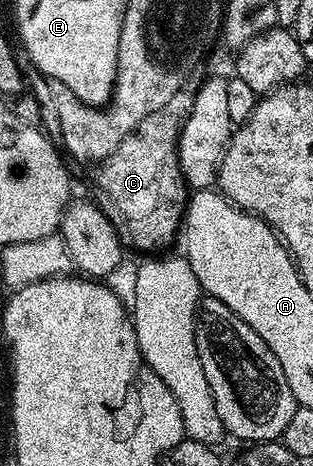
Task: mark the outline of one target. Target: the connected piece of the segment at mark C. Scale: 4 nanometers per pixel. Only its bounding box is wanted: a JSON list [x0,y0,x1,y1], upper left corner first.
[92,90,197,254]

